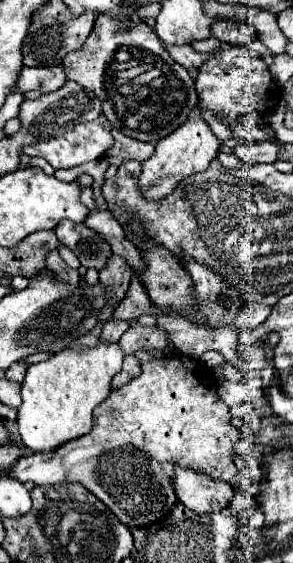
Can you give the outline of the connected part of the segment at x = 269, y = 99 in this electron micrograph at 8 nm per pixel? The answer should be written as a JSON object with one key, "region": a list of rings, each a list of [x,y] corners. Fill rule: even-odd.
{"region":[[[227,45],[221,47],[217,55],[207,59],[199,67],[199,77],[195,81],[201,107],[211,109],[217,117],[227,117],[227,121],[241,121],[251,113],[259,113],[263,107],[269,111],[275,105],[275,95],[267,95],[273,85],[267,85],[267,69],[261,57],[247,45]]]}

